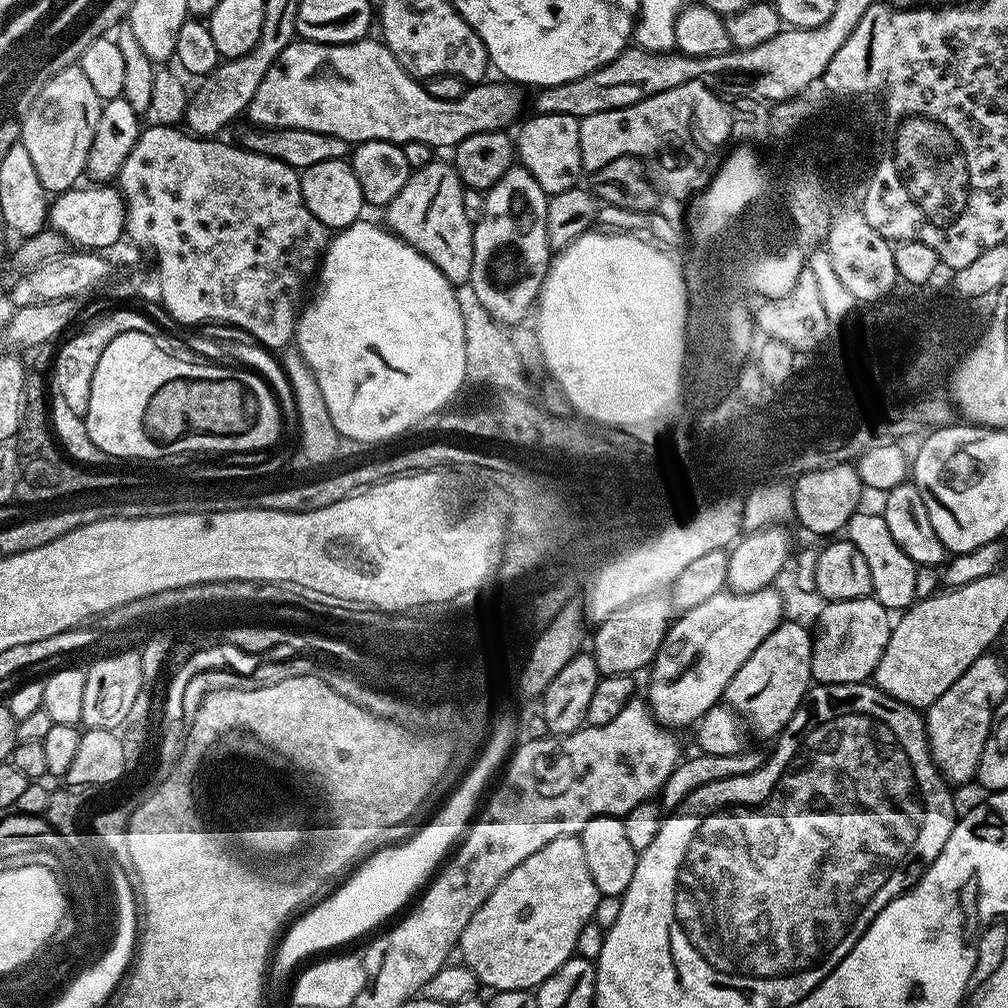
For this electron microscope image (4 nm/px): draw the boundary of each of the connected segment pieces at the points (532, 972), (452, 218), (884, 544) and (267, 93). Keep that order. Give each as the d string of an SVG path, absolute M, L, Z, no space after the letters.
M579 835L563 836L554 838L554 842L546 842L546 846L542 846L542 850L530 854L530 858L526 858L526 862L514 866L514 870L510 870L510 874L506 874L506 878L502 878L502 882L498 882L498 886L494 886L494 894L490 894L490 898L486 898L486 902L482 902L482 906L478 906L474 918L470 918L470 922L466 922L466 930L462 930L459 943L462 953L465 955L466 967L475 974L477 981L483 987L485 984L486 987L492 988L491 990L496 992L539 988L540 983L546 978L550 978L550 974L554 974L554 970L558 970L558 966L562 966L573 956L578 942L578 933L581 932L582 926L593 923L600 898L598 886L594 886L594 878L590 878L590 866L586 866L586 854L582 851Z
M440 158L415 169L412 176L398 190L398 198L391 200L383 209L383 219L388 231L395 232L407 244L414 246L453 286L471 281L472 278L472 230L474 224L466 218L464 205L464 183L456 173L455 163L448 164Z
M856 511L848 520L846 538L858 550L862 550L862 558L866 558L866 566L870 566L870 582L872 583L872 596L889 610L907 610L916 603L916 569L918 565L894 542L894 534L890 534L890 526L886 526L886 518L879 511Z
M365 38L358 42L350 42L349 44L319 44L313 40L297 39L295 42L289 44L282 50L276 63L267 70L266 78L262 78L262 86L258 86L258 90L254 90L254 98L248 103L247 119L252 119L251 123L257 128L297 128L298 130L318 130L318 134L334 134L338 138L345 140L349 146L355 146L362 142L370 142L371 140L385 140L391 144L401 146L406 142L426 142L426 146L430 146L434 150L440 150L440 148L455 149L456 145L461 144L466 138L470 138L470 134L474 134L475 132L499 132L507 129L509 127L507 124L514 123L513 125L515 125L521 119L520 107L523 106L524 100L520 97L521 89L517 85L511 82L499 82L500 84L476 82L464 91L462 98L458 98L457 100L434 98L434 94L430 94L427 87L421 81L415 80L410 73L402 70L402 66L385 44L379 39L372 39Z

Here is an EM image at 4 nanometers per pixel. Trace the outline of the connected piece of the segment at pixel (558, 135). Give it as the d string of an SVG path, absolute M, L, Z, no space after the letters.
M532 114L532 117L526 120L519 125L520 133L515 133L514 136L516 154L522 167L532 175L534 182L538 182L538 186L542 186L542 190L549 196L577 187L579 180L576 179L582 176L582 150L578 150L580 120L570 114Z

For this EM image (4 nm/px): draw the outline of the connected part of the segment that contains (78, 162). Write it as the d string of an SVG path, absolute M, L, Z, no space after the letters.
M75 66L54 74L27 106L20 120L19 143L26 146L34 161L45 192L59 194L81 183L80 175L83 177L88 167L90 142L94 142L94 130L98 130L101 103L86 74Z

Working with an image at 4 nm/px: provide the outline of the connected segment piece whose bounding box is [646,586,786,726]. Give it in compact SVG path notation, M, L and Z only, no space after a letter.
M772 586L753 592L725 590L673 619L664 645L650 665L652 682L646 695L661 724L695 725L713 706L721 703L730 678L738 674L742 662L785 619L784 600L776 590Z

